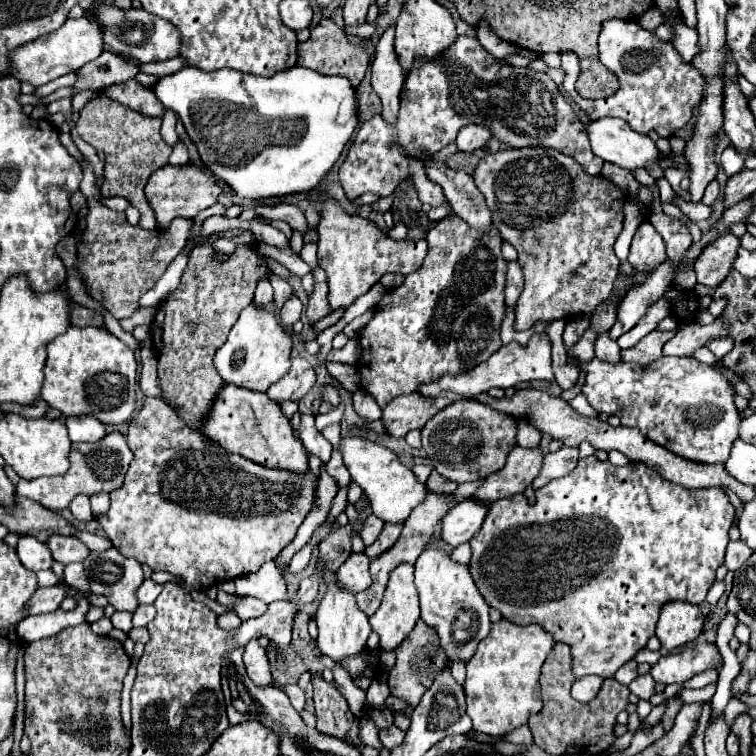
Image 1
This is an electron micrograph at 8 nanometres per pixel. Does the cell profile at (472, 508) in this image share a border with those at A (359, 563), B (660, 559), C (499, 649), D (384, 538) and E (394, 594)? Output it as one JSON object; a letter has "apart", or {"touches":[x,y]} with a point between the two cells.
{"A":"apart","B":{"touches":[482,522]},"C":"apart","D":"apart","E":"apart"}

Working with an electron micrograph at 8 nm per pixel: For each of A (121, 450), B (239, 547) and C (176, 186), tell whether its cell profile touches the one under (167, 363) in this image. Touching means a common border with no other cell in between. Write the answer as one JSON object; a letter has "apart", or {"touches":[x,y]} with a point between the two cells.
{"A":"apart","B":{"touches":[179,415]},"C":"apart"}

